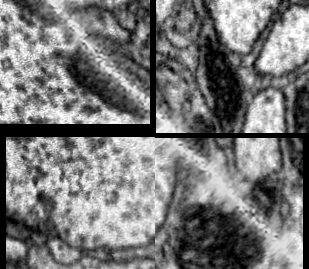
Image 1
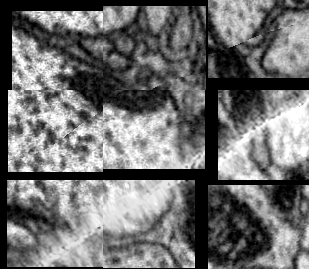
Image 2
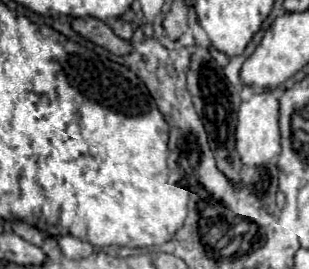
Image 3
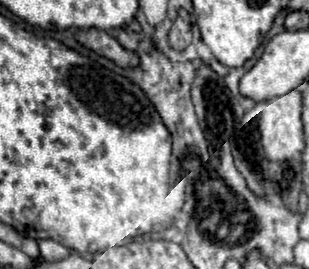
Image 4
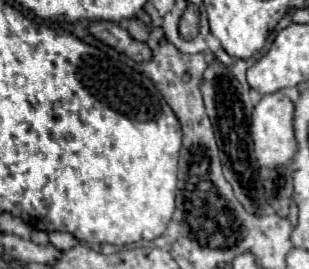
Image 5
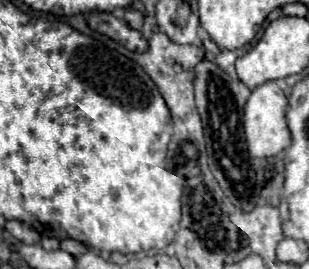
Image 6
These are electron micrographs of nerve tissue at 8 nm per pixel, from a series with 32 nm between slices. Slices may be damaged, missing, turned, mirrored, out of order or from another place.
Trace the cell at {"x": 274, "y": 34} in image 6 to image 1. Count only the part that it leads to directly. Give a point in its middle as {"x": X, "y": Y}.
{"x": 296, "y": 34}

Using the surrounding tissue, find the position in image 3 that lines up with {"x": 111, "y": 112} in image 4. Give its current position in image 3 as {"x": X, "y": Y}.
{"x": 108, "y": 98}

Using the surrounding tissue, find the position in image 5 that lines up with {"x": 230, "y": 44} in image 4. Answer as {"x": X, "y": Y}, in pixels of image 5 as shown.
{"x": 239, "y": 36}

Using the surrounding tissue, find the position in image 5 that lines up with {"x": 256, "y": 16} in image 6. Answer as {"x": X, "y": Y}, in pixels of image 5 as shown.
{"x": 266, "y": 25}

